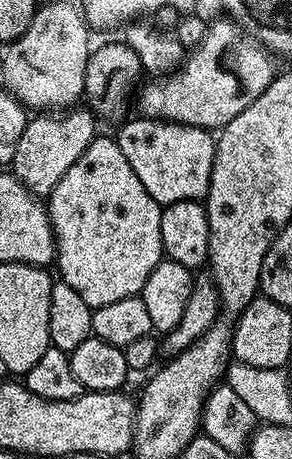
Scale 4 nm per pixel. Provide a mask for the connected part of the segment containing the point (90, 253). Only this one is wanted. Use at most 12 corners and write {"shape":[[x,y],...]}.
{"shape":[[114,136],[49,198],[61,280],[95,307],[142,294],[163,209]]}

